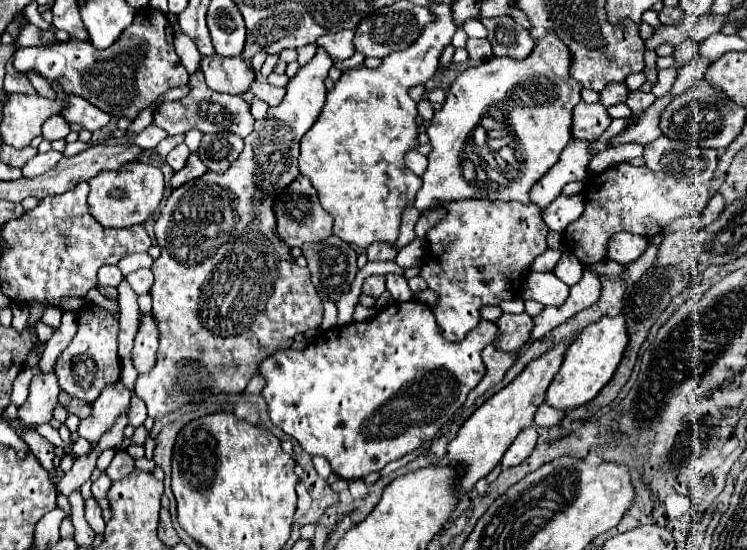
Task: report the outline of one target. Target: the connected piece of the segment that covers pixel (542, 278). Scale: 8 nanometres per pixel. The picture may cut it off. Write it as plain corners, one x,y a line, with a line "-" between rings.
528,273
520,295
534,299
542,305
562,305
568,299
570,287
562,283
554,273

